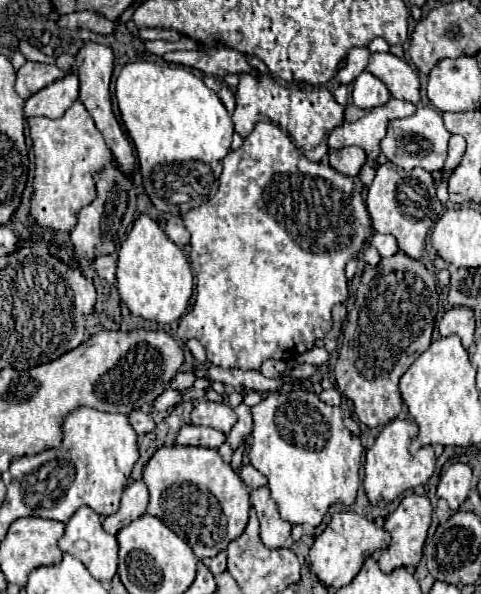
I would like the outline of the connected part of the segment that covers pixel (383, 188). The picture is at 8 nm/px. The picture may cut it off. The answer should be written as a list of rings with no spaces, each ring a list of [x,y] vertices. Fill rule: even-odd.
[[[386,161],[384,165],[378,165],[376,177],[372,185],[368,187],[366,205],[374,223],[374,231],[394,235],[398,239],[400,251],[412,259],[422,257],[426,235],[430,227],[438,221],[444,209],[444,205],[436,197],[436,185],[434,185],[432,173],[424,169],[406,171],[406,169],[396,167],[390,161]]]

